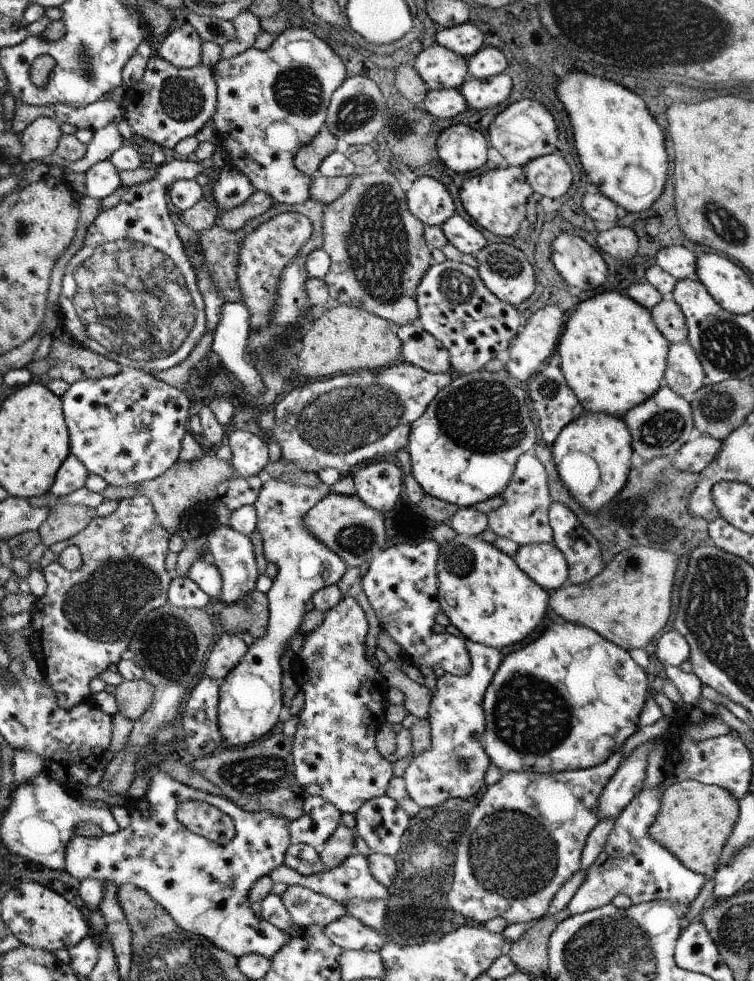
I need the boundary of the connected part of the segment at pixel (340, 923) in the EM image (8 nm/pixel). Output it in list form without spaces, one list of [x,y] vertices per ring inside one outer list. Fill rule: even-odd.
[[[353,915],[336,918],[324,927],[324,934],[342,949],[374,951],[379,950],[386,943],[386,936],[374,928],[366,926]]]

